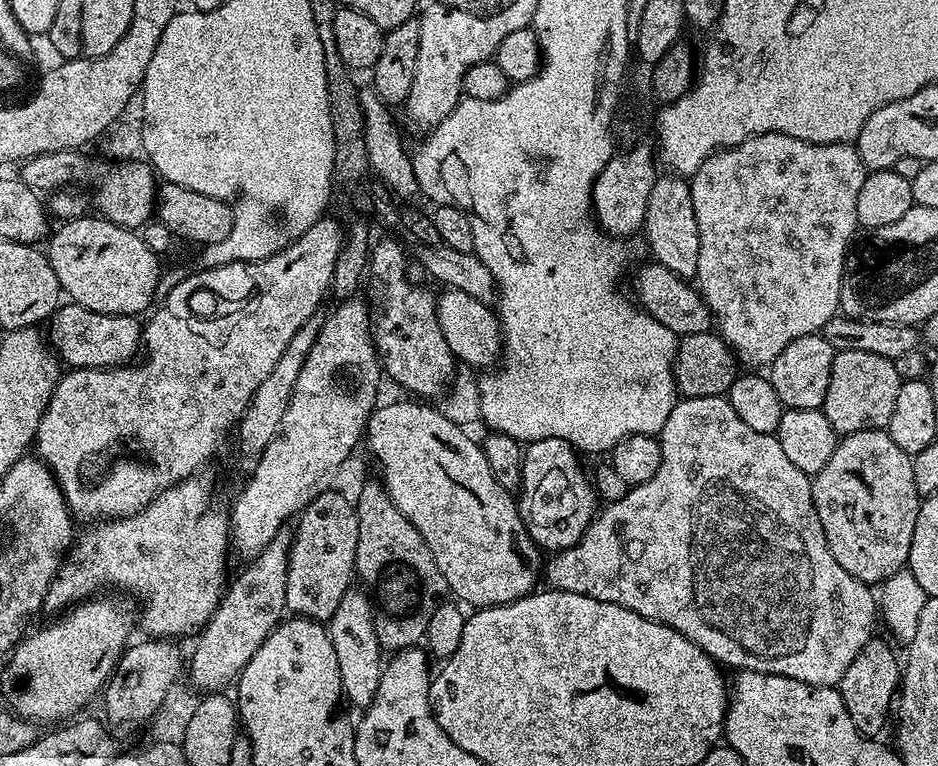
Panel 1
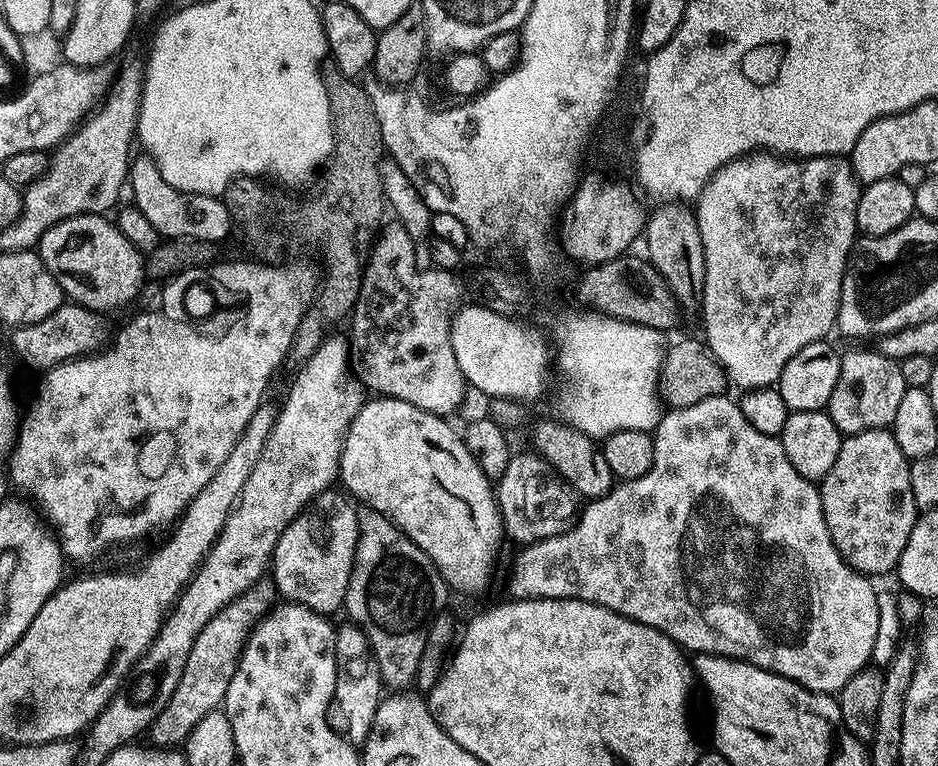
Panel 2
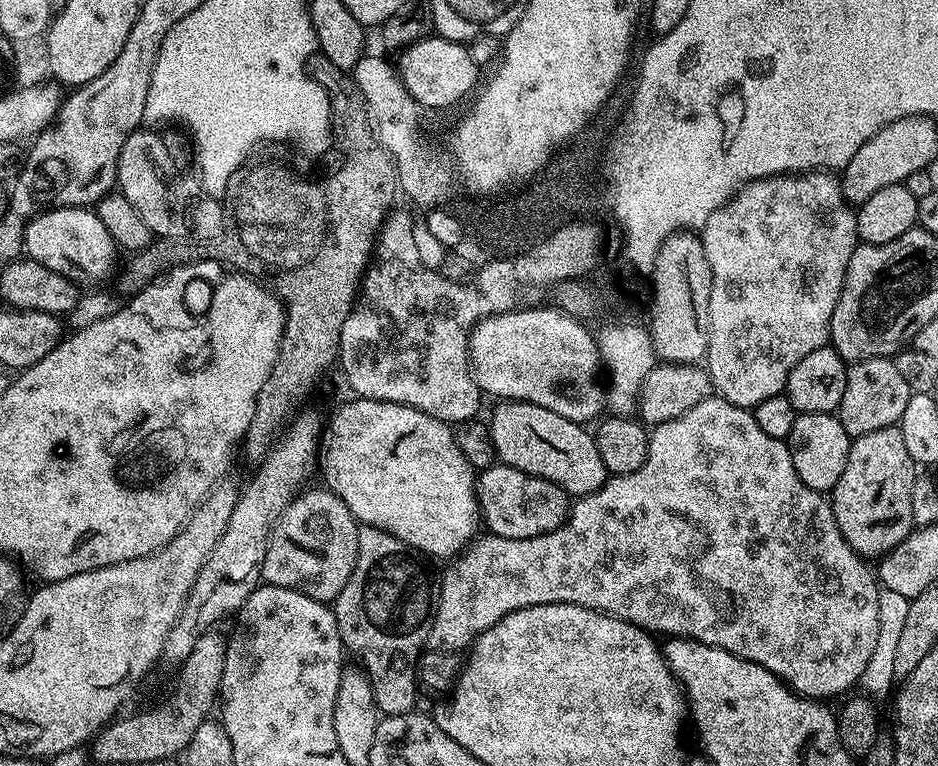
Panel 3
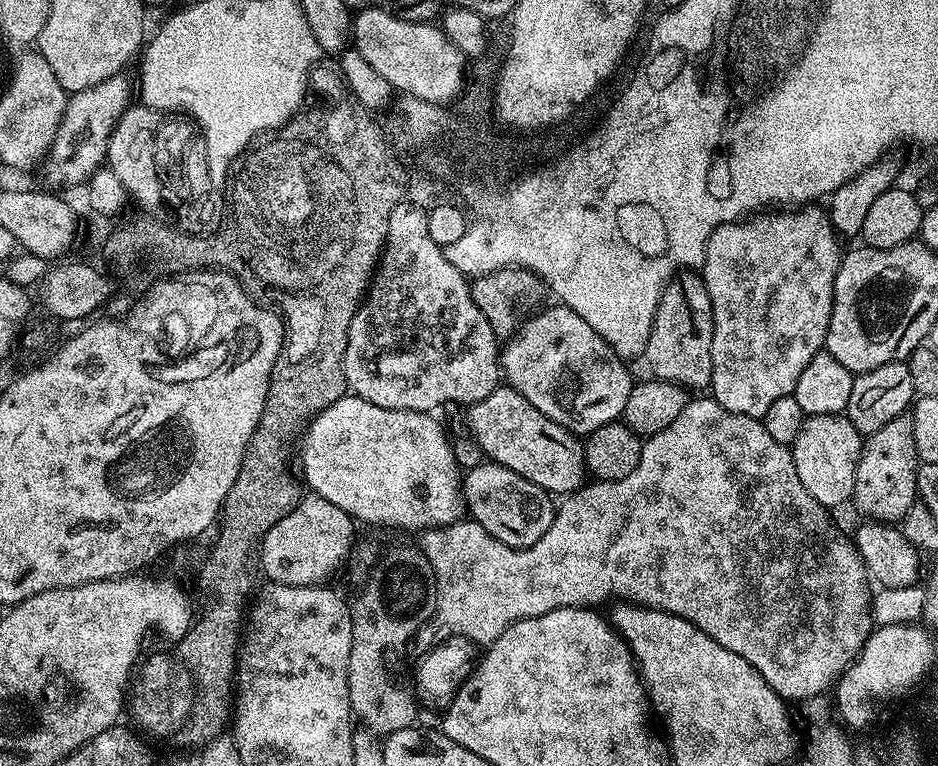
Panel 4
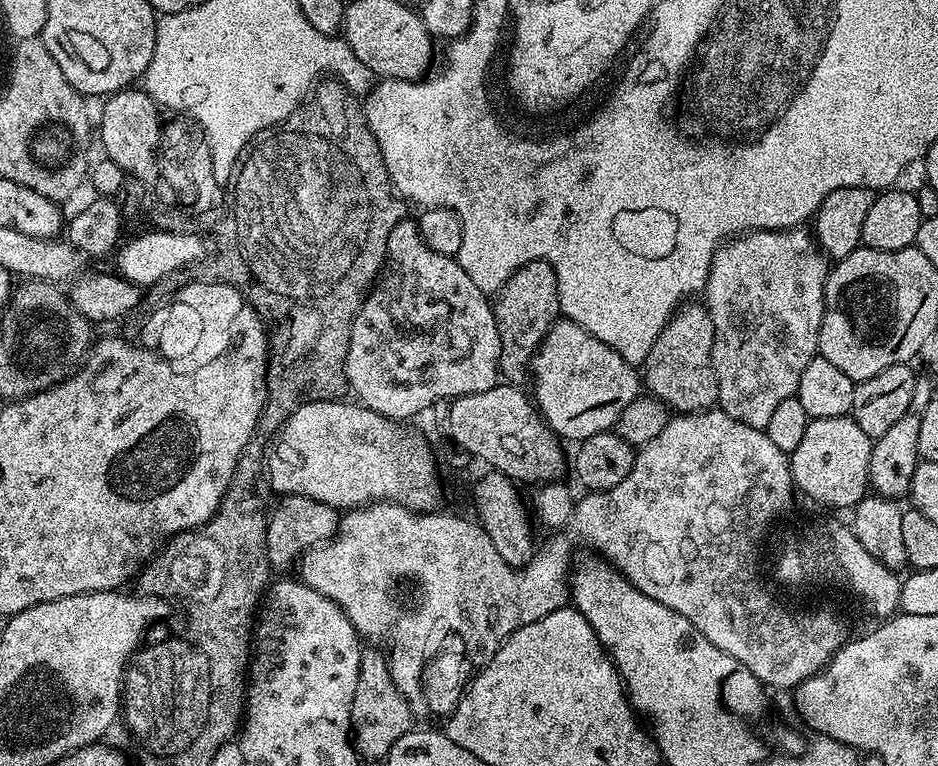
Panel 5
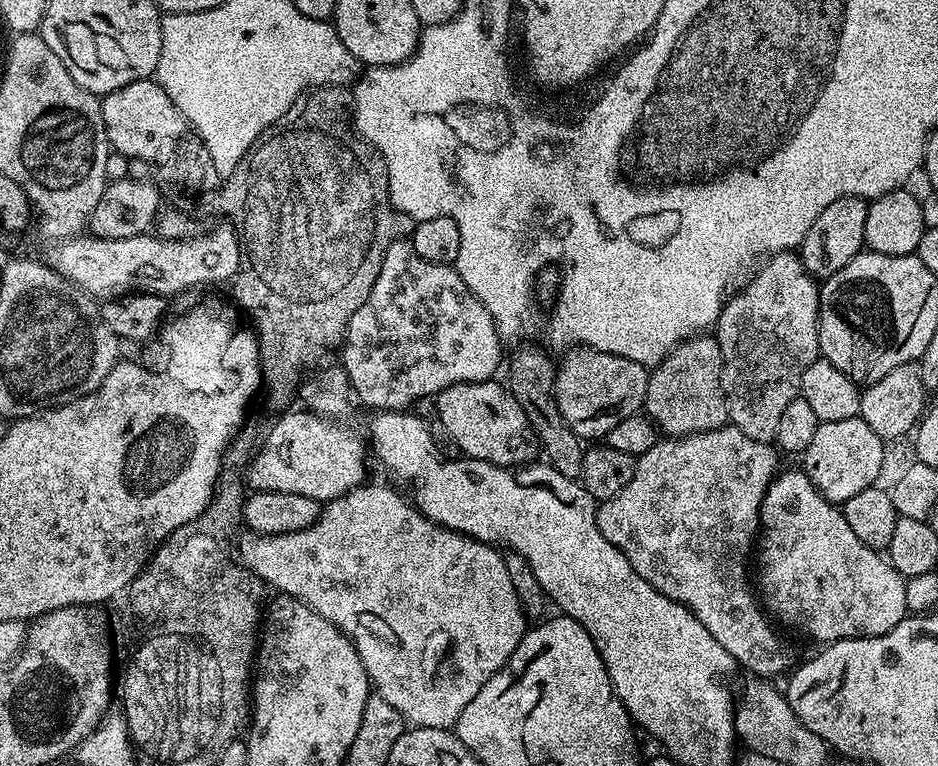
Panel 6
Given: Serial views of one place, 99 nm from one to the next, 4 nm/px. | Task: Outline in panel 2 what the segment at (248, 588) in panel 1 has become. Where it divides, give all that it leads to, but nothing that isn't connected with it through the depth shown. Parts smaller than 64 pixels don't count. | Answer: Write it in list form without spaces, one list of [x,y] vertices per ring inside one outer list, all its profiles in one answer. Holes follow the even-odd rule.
[[[261,582],[234,598],[222,611],[214,614],[214,618],[206,622],[206,626],[202,626],[202,634],[194,638],[190,658],[186,658],[186,670],[182,670],[178,690],[174,690],[170,702],[162,710],[162,714],[154,718],[150,727],[151,743],[155,747],[172,750],[183,745],[194,726],[198,726],[198,722],[202,722],[206,714],[217,711],[223,705],[226,686],[230,686],[230,678],[234,678],[234,670],[238,666],[248,635],[256,621],[269,611],[277,596],[275,584]]]

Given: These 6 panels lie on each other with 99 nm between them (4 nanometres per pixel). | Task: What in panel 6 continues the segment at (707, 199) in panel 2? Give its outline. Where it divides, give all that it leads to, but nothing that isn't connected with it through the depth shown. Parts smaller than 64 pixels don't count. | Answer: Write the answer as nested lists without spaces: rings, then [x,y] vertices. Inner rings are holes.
[[[789,250],[769,255],[764,262],[765,264],[760,268],[760,273],[737,296],[729,295],[727,297],[724,308],[720,311],[720,316],[714,325],[714,335],[718,346],[722,350],[722,374],[720,375],[720,381],[722,382],[722,390],[724,391],[724,405],[728,407],[728,418],[731,427],[742,430],[742,434],[746,434],[746,438],[754,438],[758,442],[767,444],[775,441],[778,421],[782,418],[782,410],[786,410],[786,406],[790,406],[790,402],[794,402],[800,396],[802,373],[806,370],[806,366],[810,366],[814,361],[821,359],[820,284],[817,277],[811,276],[804,268],[804,263],[801,262],[799,255],[795,251]]]

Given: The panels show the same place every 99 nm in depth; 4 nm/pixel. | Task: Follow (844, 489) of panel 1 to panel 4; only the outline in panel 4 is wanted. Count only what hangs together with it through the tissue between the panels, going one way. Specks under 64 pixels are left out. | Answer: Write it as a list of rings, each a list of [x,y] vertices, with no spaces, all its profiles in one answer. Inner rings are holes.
[[[905,414],[886,422],[882,430],[871,433],[863,441],[860,461],[854,478],[851,503],[872,522],[899,522],[906,510],[917,503],[916,469],[921,465],[914,446],[911,415]]]

